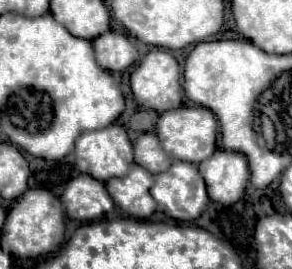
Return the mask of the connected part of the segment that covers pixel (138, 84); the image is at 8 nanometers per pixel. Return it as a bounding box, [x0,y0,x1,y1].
[130,49,182,113]

